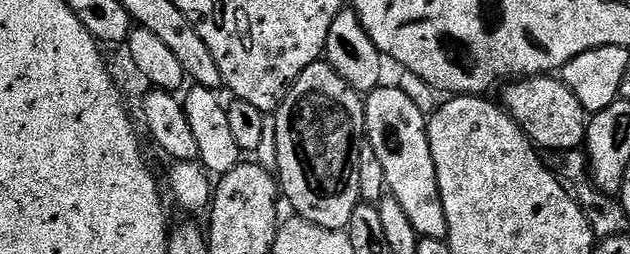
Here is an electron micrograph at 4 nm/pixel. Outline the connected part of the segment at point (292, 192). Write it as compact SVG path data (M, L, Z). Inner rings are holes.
M326 61L310 65L294 81L288 90L288 96L282 101L279 111L275 112L276 124L276 165L278 186L283 198L293 207L299 218L310 221L314 225L322 225L322 229L343 231L350 225L350 217L354 217L354 209L360 202L358 189L358 157L360 147L366 141L364 129L364 99L361 92L356 91Z

